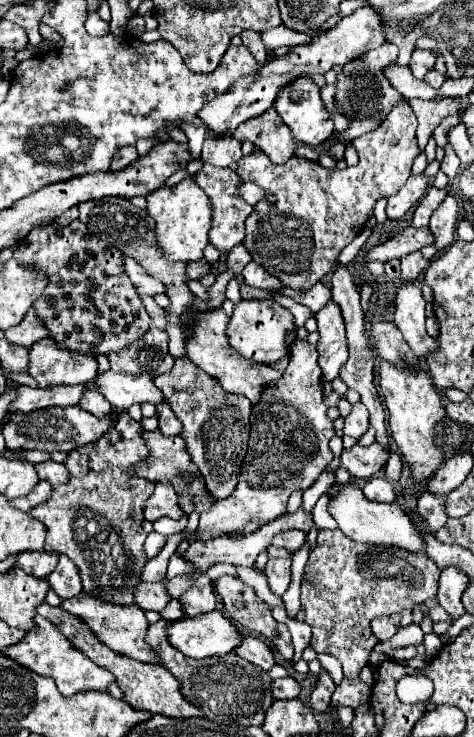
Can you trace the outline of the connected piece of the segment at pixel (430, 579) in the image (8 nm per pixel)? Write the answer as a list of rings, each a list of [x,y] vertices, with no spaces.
[[[320,530],[316,538],[316,548],[312,550],[304,576],[302,576],[302,592],[300,602],[304,608],[304,622],[312,628],[310,646],[322,654],[332,654],[342,662],[344,676],[356,678],[358,672],[368,664],[368,656],[378,639],[373,635],[370,622],[378,616],[390,616],[402,610],[412,610],[418,602],[428,598],[436,598],[438,592],[438,566],[428,556],[410,556],[410,552],[402,552],[402,548],[366,548],[366,544],[354,544],[348,536],[336,530]]]

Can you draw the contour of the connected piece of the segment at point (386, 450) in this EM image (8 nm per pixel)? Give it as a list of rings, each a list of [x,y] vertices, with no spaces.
[[[378,442],[370,446],[356,444],[354,448],[342,450],[340,454],[340,460],[348,468],[348,472],[354,478],[362,478],[362,480],[376,476],[386,466],[388,458],[390,458],[390,446],[382,446]]]

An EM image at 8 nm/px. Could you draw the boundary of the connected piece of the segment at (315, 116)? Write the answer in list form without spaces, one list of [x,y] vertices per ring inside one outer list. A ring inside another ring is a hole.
[[[298,78],[290,86],[286,86],[274,104],[276,112],[284,120],[284,124],[290,128],[292,136],[308,146],[320,146],[324,144],[332,134],[334,134],[334,122],[332,114],[326,110],[322,98],[320,98],[320,88],[314,84],[312,78]]]

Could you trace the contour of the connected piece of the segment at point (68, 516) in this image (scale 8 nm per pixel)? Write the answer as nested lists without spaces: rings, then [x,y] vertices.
[[[122,412],[114,428],[106,432],[100,440],[90,442],[82,448],[74,448],[70,450],[70,454],[66,454],[64,466],[70,472],[70,480],[64,486],[54,488],[50,500],[38,504],[38,508],[32,508],[28,512],[32,518],[40,520],[46,526],[44,550],[66,554],[80,570],[84,592],[110,604],[134,604],[134,590],[138,582],[142,582],[138,572],[148,562],[142,550],[142,544],[146,540],[146,532],[142,530],[142,504],[154,492],[154,484],[132,474],[134,464],[146,460],[148,456],[146,440],[140,434],[140,422],[132,420],[128,412]]]

